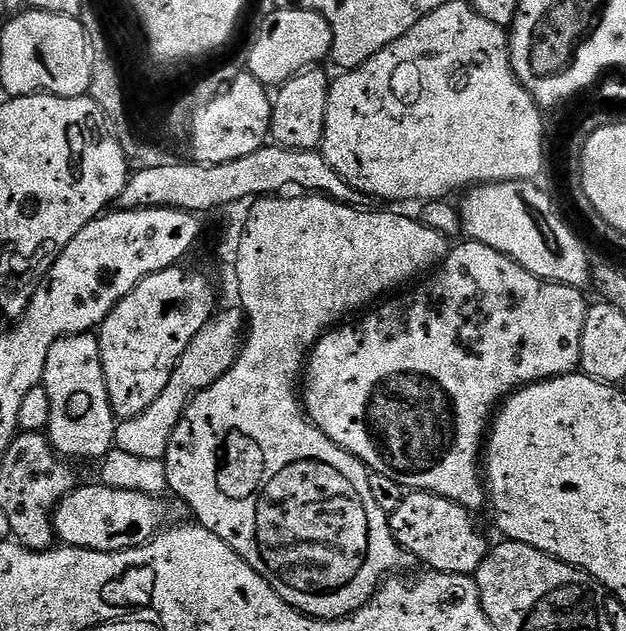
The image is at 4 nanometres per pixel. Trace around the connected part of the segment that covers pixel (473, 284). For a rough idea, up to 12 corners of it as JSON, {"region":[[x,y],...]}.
{"region":[[490,245],[312,348],[308,418],[369,472],[486,503],[522,387],[590,303]]}

